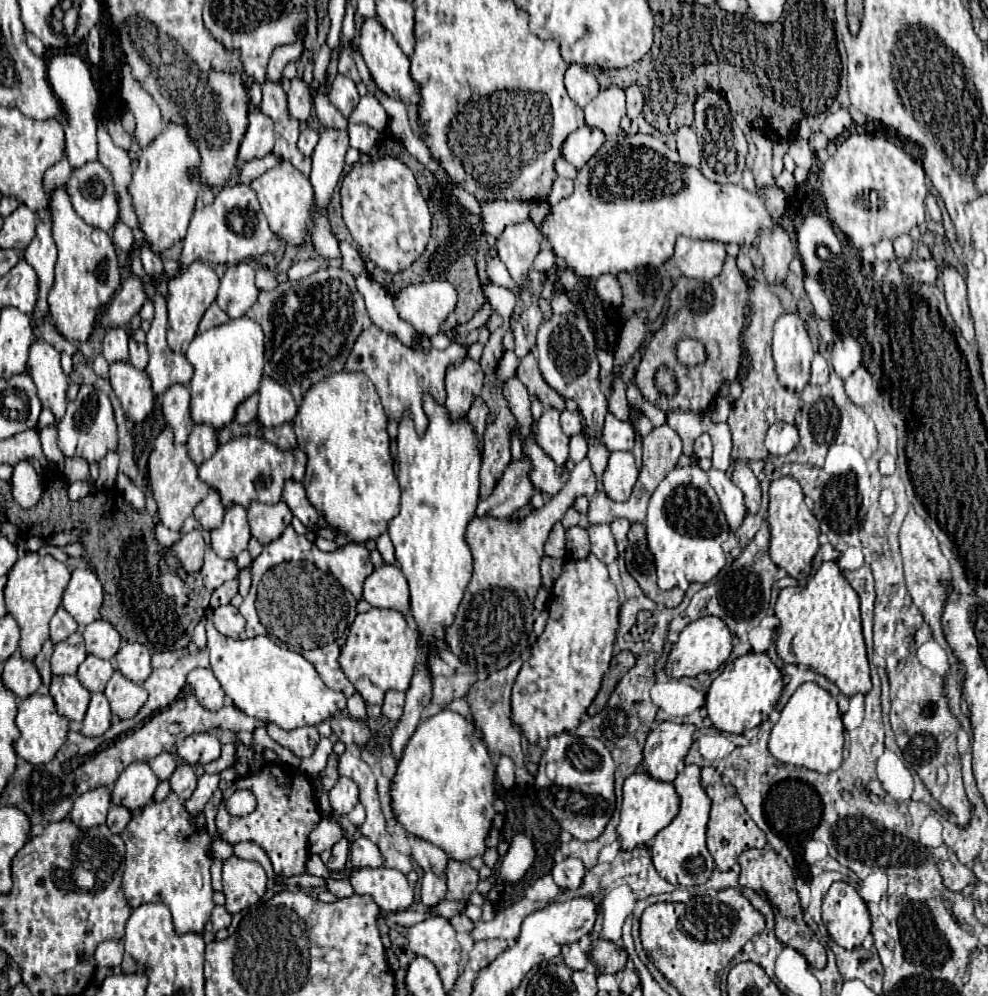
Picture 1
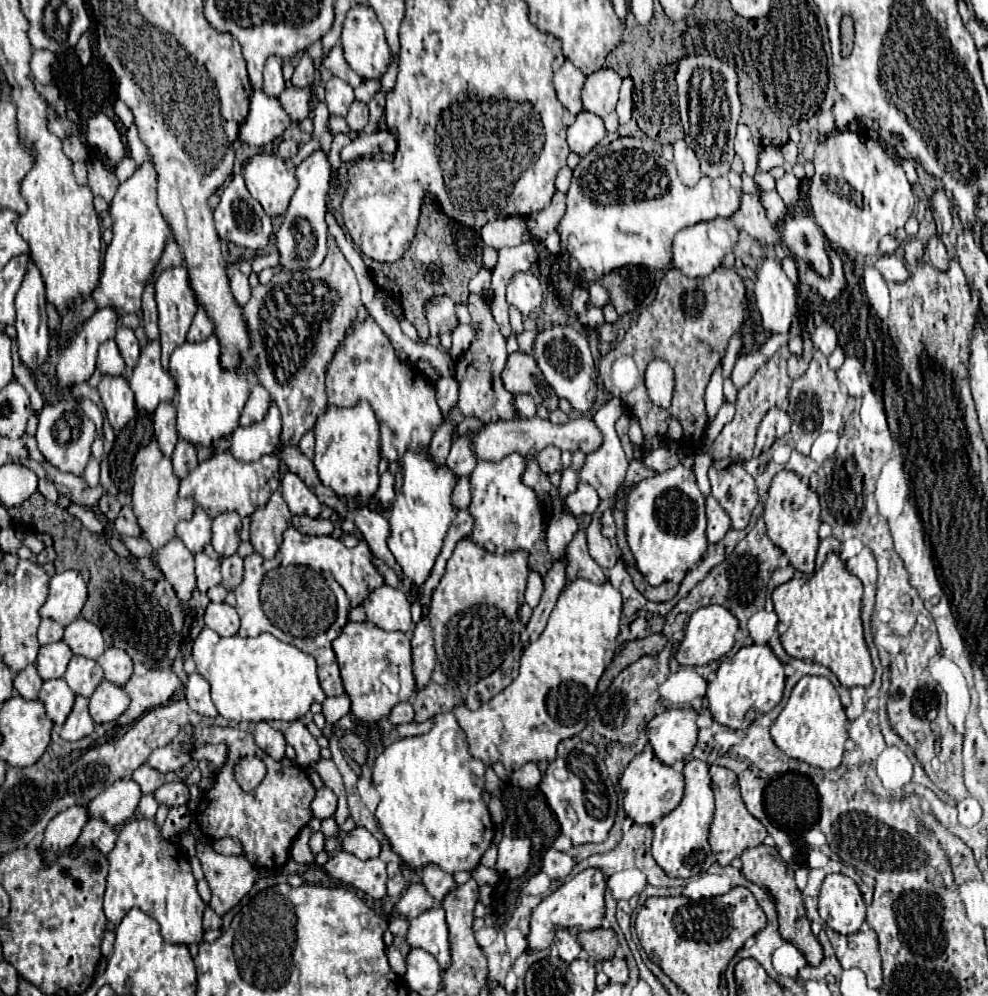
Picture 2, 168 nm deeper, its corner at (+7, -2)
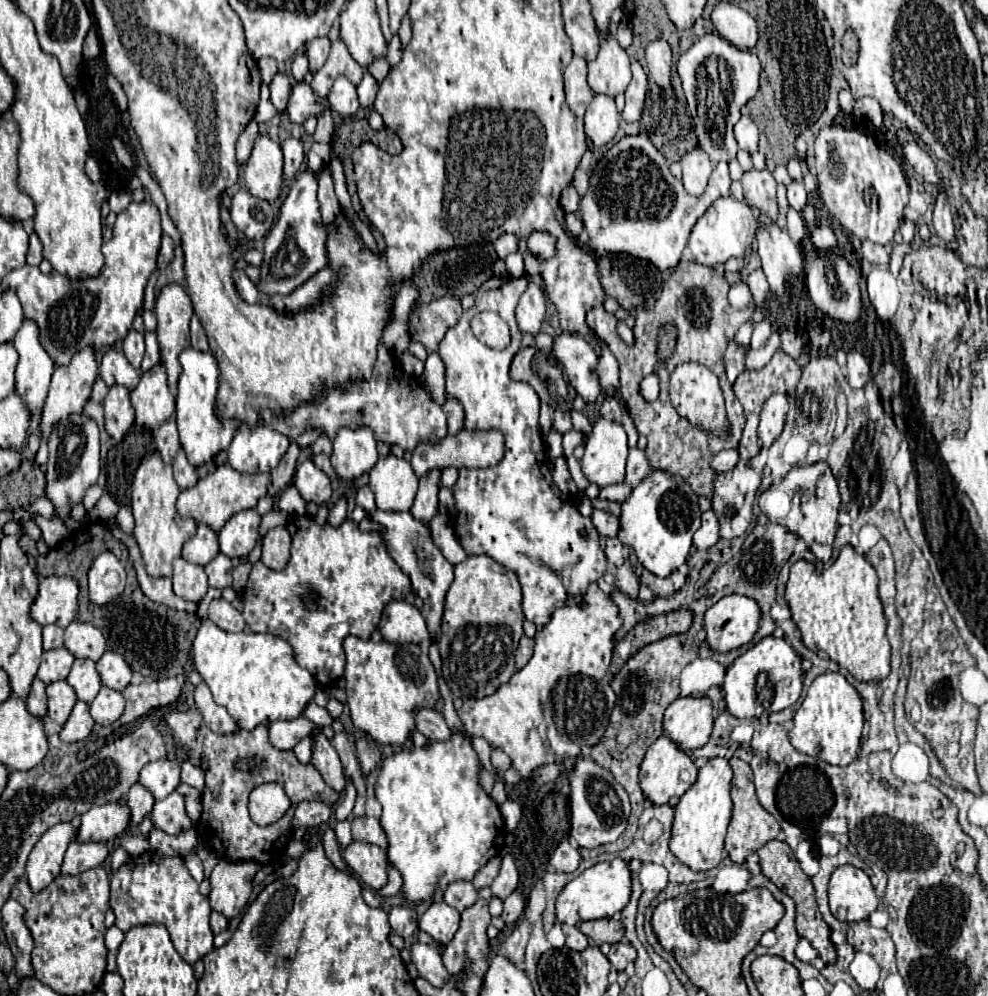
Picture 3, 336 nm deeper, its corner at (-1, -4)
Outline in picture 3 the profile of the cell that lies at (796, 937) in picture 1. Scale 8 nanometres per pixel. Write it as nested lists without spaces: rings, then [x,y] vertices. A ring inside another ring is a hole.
[[[770,840],[768,844],[764,844],[760,850],[758,850],[758,856],[760,856],[760,868],[762,868],[762,874],[772,880],[784,894],[788,894],[794,904],[796,904],[796,932],[806,938],[820,954],[820,958],[826,962],[826,964],[832,964],[836,962],[836,948],[834,944],[830,942],[830,928],[828,924],[822,920],[820,912],[818,912],[818,906],[816,906],[816,894],[814,894],[814,888],[812,888],[812,882],[810,878],[802,872],[794,852],[790,850],[790,846],[786,842],[778,842],[778,840]]]

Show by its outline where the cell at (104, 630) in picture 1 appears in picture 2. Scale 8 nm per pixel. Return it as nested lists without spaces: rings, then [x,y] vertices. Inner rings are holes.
[[[78,618],[72,624],[68,624],[64,628],[64,638],[62,638],[68,648],[76,654],[76,656],[86,656],[92,660],[98,660],[98,656],[104,652],[104,638],[98,626],[94,626],[92,622]]]

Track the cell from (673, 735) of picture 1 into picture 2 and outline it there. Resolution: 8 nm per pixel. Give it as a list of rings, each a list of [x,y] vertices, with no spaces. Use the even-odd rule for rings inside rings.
[[[668,708],[650,720],[646,736],[664,764],[670,766],[694,750],[698,740],[696,716],[694,708]]]

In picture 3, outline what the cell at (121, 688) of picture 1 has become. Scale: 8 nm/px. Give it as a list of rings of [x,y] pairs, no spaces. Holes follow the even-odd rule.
[[[102,686],[98,696],[94,698],[94,702],[90,704],[90,714],[96,724],[108,726],[122,716],[124,706],[126,706],[126,700],[124,700],[122,692]]]

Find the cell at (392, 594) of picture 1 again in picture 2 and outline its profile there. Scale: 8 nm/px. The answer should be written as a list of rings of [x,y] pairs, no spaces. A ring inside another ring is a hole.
[[[380,586],[364,600],[366,616],[382,630],[410,632],[414,628],[410,618],[410,602],[400,588]]]

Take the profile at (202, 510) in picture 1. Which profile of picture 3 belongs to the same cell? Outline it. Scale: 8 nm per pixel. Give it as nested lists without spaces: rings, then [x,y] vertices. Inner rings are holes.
[[[198,524],[196,536],[192,536],[190,540],[184,542],[182,558],[186,558],[188,562],[206,566],[212,558],[218,556],[218,552],[220,552],[218,534],[208,524]]]

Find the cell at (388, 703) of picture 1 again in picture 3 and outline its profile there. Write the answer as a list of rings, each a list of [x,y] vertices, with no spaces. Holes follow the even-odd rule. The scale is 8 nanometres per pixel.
[[[420,710],[416,714],[416,730],[420,730],[426,738],[446,740],[450,736],[450,728],[446,726],[444,716],[438,710]]]

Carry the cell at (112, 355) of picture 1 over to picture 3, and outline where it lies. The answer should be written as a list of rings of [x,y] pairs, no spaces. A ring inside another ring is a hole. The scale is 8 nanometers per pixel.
[[[110,346],[104,352],[102,362],[100,362],[100,378],[108,386],[120,384],[120,386],[126,386],[128,390],[132,390],[138,384],[140,374],[138,374],[138,370],[132,368],[132,364],[126,360],[126,356],[124,356],[122,350]]]

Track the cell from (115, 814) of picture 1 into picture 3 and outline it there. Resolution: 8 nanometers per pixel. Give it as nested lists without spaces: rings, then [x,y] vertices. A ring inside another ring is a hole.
[[[74,840],[68,846],[62,874],[80,874],[82,870],[90,870],[100,866],[108,856],[108,846],[104,842],[78,842]]]

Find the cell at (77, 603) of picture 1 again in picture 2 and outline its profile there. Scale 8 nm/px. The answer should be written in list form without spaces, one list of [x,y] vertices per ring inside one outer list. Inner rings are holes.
[[[66,570],[48,580],[48,598],[40,608],[40,616],[68,626],[80,616],[84,602],[86,582],[76,570]]]

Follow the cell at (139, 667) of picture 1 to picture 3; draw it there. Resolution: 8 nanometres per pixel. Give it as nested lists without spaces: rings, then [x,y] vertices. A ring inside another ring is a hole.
[[[106,652],[96,662],[96,668],[102,676],[102,684],[112,690],[124,690],[132,680],[132,670],[130,670],[128,662],[116,652]]]

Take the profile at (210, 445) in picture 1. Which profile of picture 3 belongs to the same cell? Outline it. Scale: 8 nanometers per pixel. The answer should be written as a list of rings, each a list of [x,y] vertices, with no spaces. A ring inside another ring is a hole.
[[[178,450],[172,466],[174,466],[174,480],[178,482],[178,486],[180,486],[182,490],[184,490],[184,488],[190,488],[190,486],[194,486],[194,484],[198,482],[196,468],[188,462],[184,450]]]

